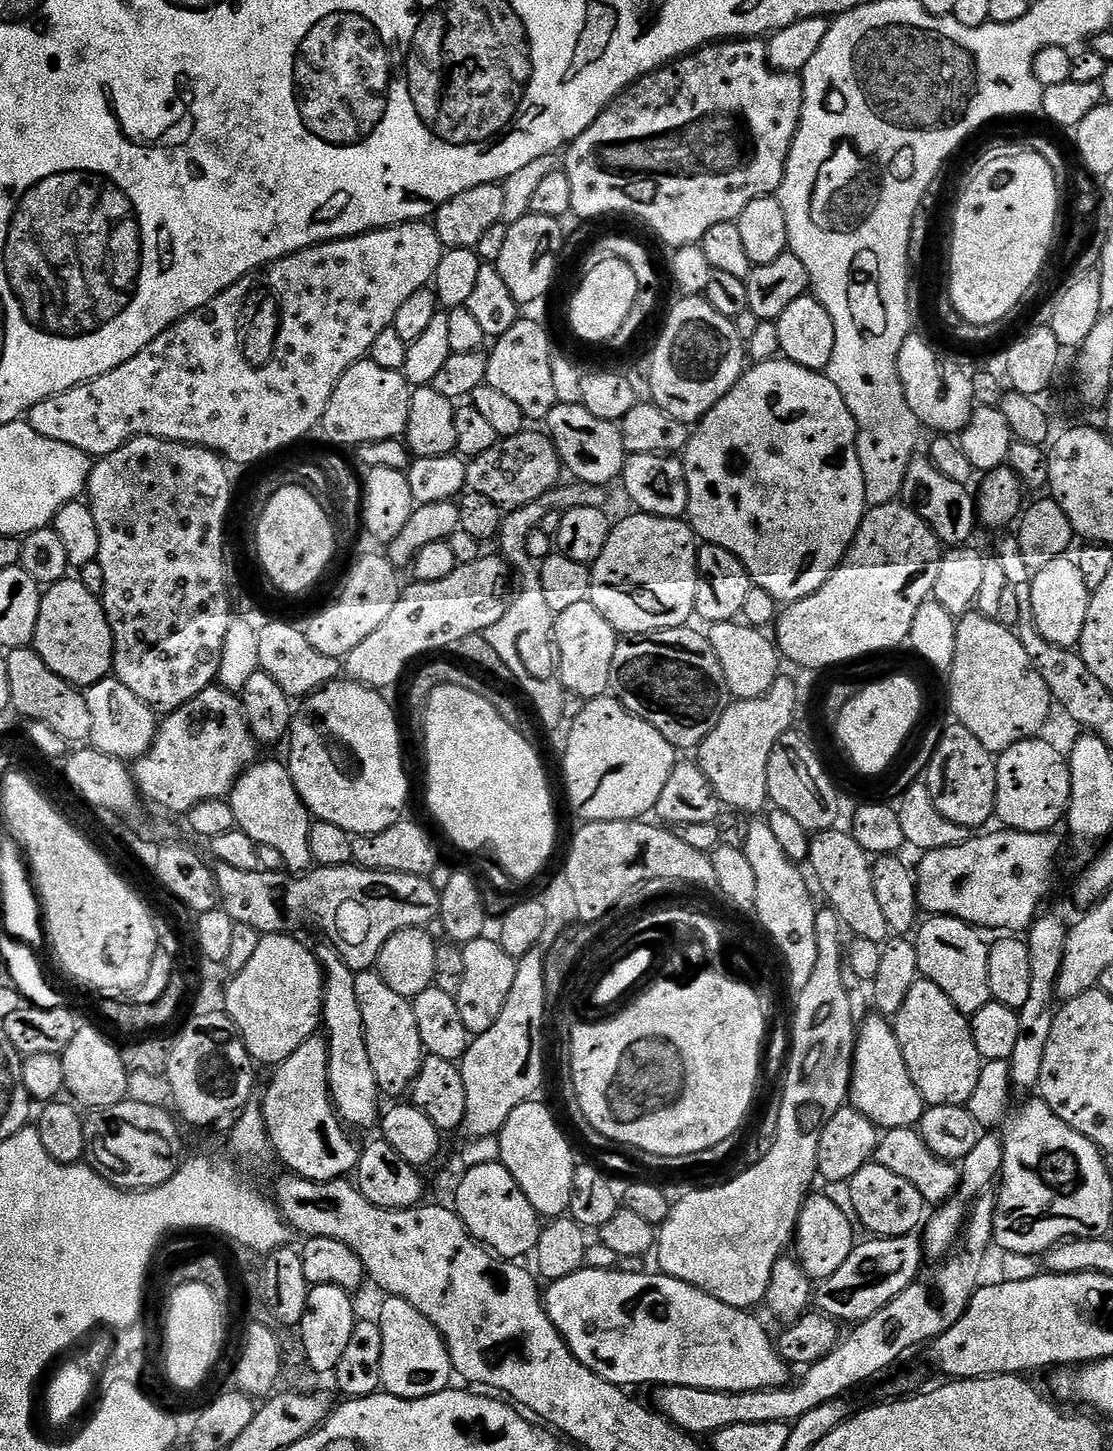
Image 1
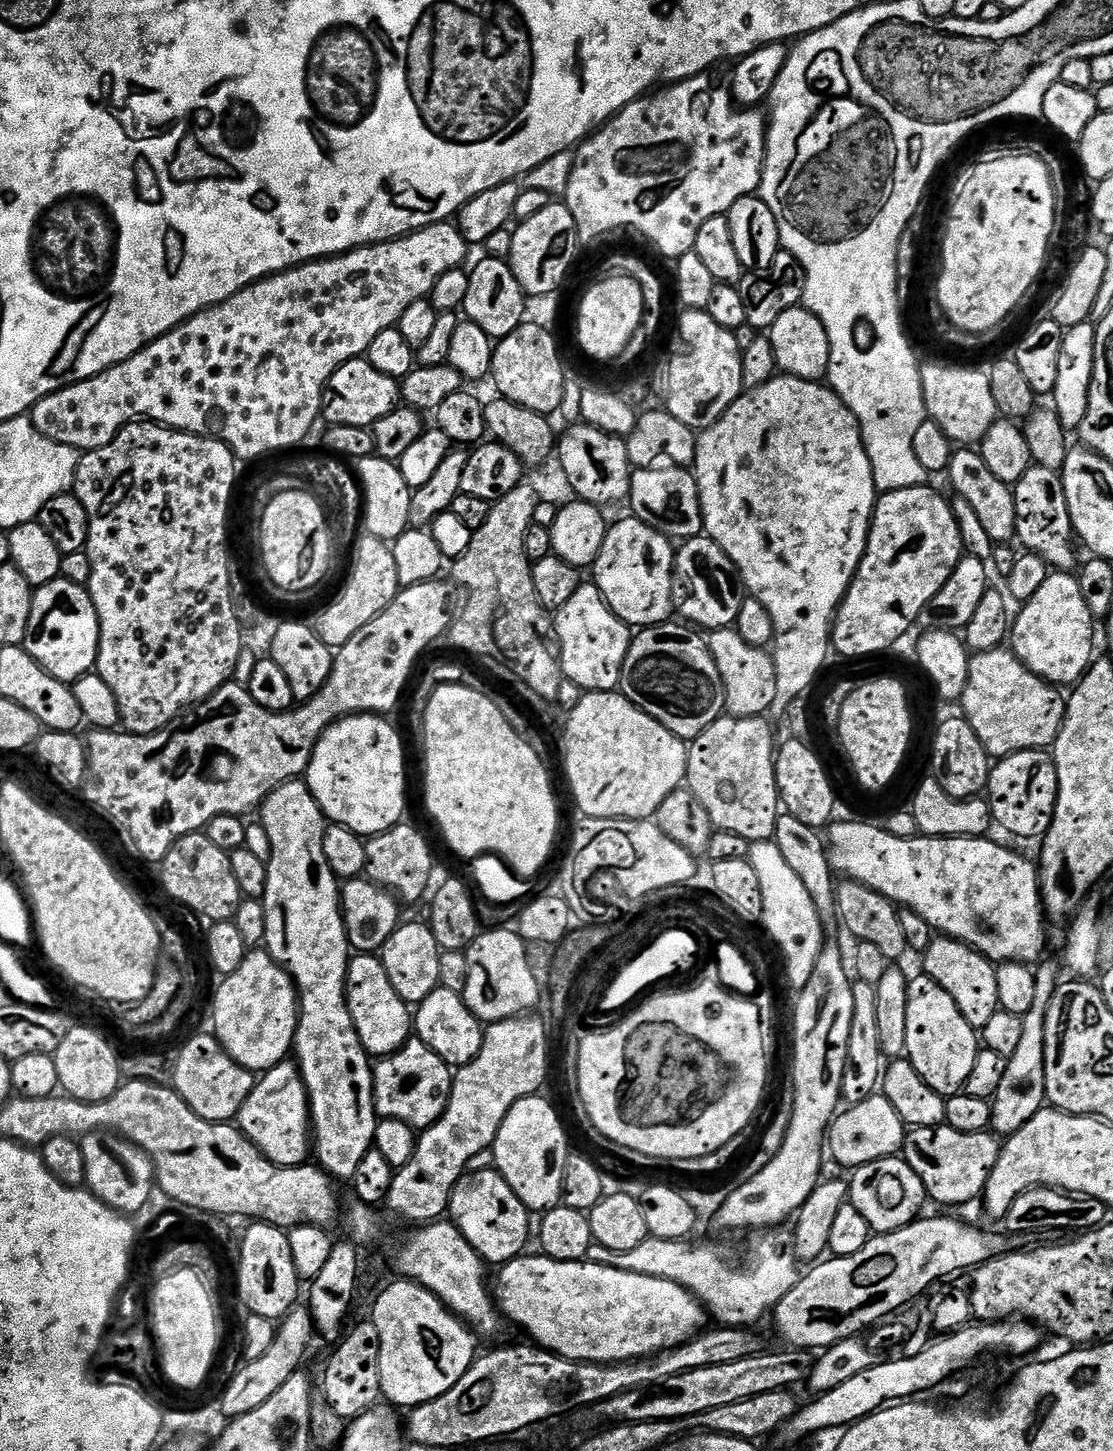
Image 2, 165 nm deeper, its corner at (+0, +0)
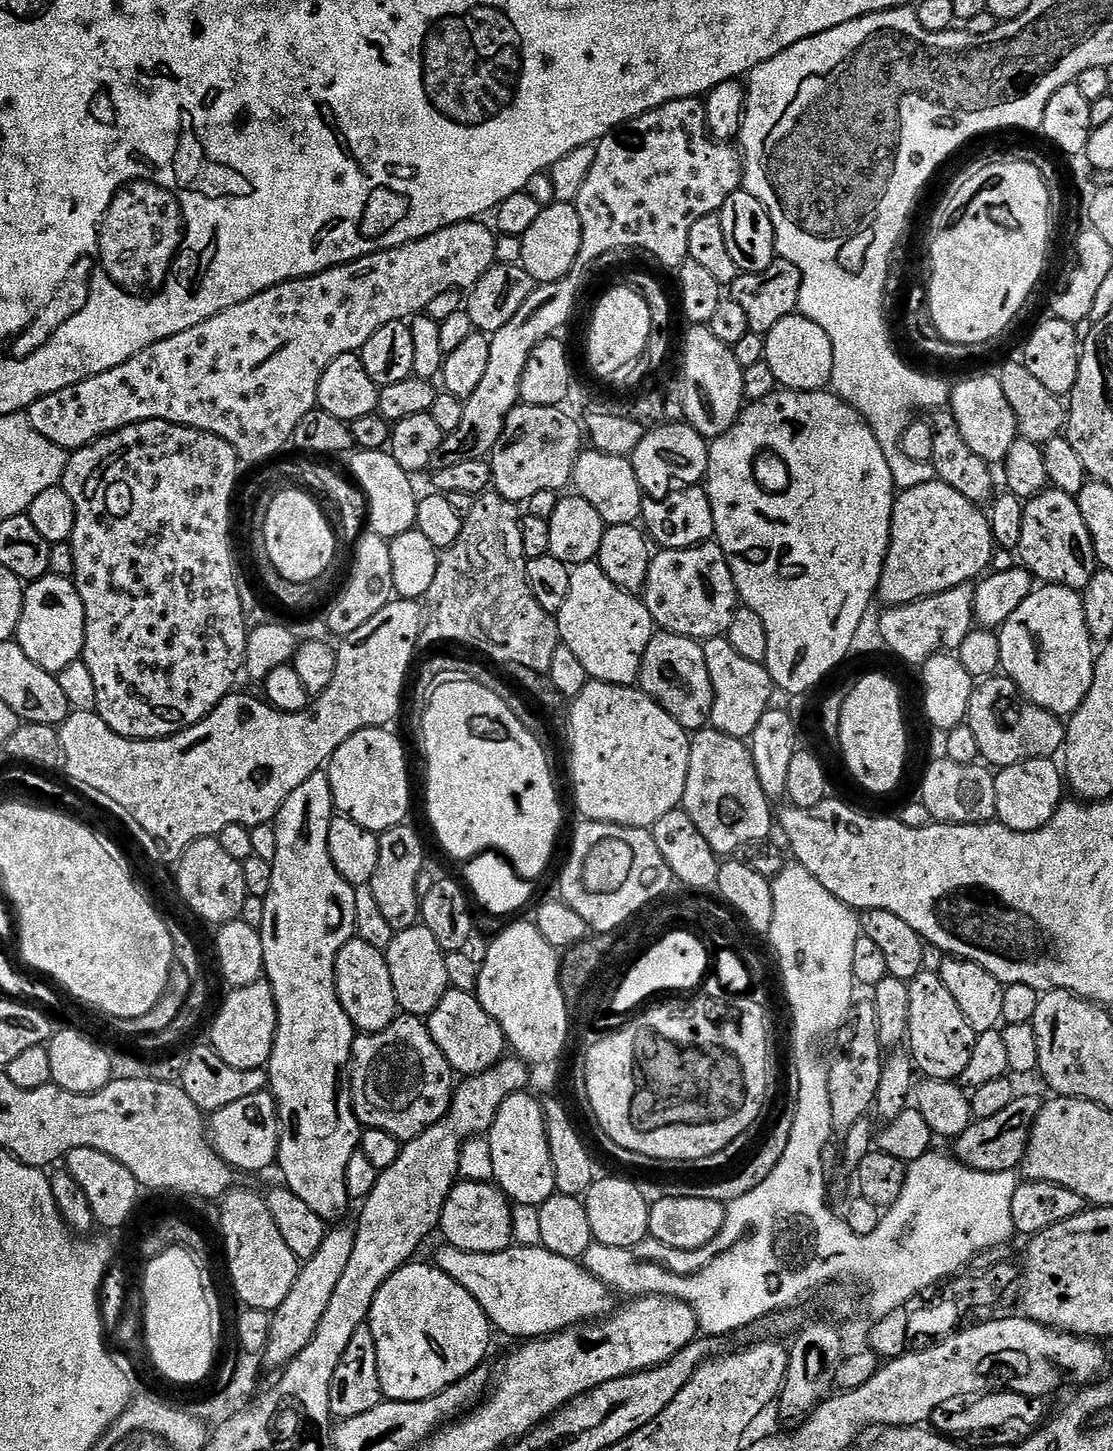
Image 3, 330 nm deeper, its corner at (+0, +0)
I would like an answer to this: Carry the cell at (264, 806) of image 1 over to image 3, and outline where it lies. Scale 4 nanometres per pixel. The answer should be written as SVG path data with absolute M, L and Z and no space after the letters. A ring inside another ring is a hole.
M324 770L310 774L310 778L306 778L306 782L302 782L302 786L298 786L298 790L294 790L294 794L290 794L290 798L286 798L286 802L280 807L280 812L276 815L274 821L277 832L277 857L272 861L270 894L264 899L264 921L258 930L262 938L262 950L264 951L264 976L269 986L274 990L274 1002L278 1010L278 1030L274 1038L274 1050L270 1054L266 1065L268 1088L272 1097L276 1100L278 1118L280 1119L280 1149L276 1155L278 1169L280 1168L281 1174L284 1175L283 1183L289 1190L294 1194L298 1194L298 1198L302 1198L302 1202L306 1202L306 1206L310 1206L310 1210L314 1210L314 1214L318 1214L326 1222L343 1221L340 1219L343 1218L344 1211L350 1207L348 1191L346 1190L346 1166L350 1166L350 1158L354 1158L354 1154L359 1149L362 1135L362 1126L352 1109L352 1089L347 1083L340 1084L340 1075L343 1072L345 1075L346 1069L349 1067L352 1058L352 1044L355 1042L358 1033L353 1028L346 1010L342 1010L342 1002L338 998L338 990L336 989L336 955L338 950L342 950L342 946L346 946L346 942L350 942L356 936L356 889L353 885L344 881L342 874L338 874L338 870L334 870L334 862L330 862L328 839L330 838L330 822L333 815L334 805L332 803L332 791L330 790L330 778L327 771Z

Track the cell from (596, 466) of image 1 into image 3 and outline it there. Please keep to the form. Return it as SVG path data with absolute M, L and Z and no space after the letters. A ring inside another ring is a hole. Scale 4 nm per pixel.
M595 450L581 451L572 471L571 487L575 495L581 496L590 502L590 506L594 506L594 510L598 510L605 525L636 524L644 515L646 493L640 487L629 457L602 454Z

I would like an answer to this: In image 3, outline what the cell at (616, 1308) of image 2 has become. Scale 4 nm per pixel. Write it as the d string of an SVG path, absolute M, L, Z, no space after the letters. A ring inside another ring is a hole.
M443 1246L436 1252L434 1263L450 1278L457 1280L462 1287L482 1306L484 1313L492 1322L493 1329L505 1332L508 1336L519 1338L539 1338L555 1336L578 1324L599 1320L611 1313L613 1289L608 1288L598 1278L589 1274L588 1269L570 1258L562 1258L542 1246L513 1246L494 1254L459 1252L451 1246Z

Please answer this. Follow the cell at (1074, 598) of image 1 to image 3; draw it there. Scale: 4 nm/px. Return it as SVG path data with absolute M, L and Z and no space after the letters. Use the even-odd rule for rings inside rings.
M1044 584L1033 590L1018 610L1011 614L998 629L1003 675L1013 680L1020 693L1042 710L1053 712L1061 718L1071 718L1082 706L1094 678L1094 641L1086 626L1084 597L1077 589L1063 588L1057 584Z

